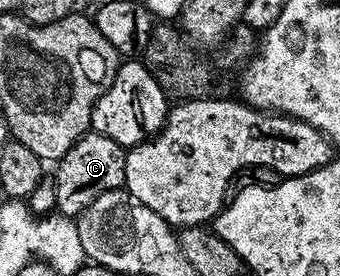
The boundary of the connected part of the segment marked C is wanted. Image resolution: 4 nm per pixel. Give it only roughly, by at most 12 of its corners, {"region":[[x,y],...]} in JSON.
{"region":[[84,134],[56,159],[57,210],[125,184],[126,147]]}

